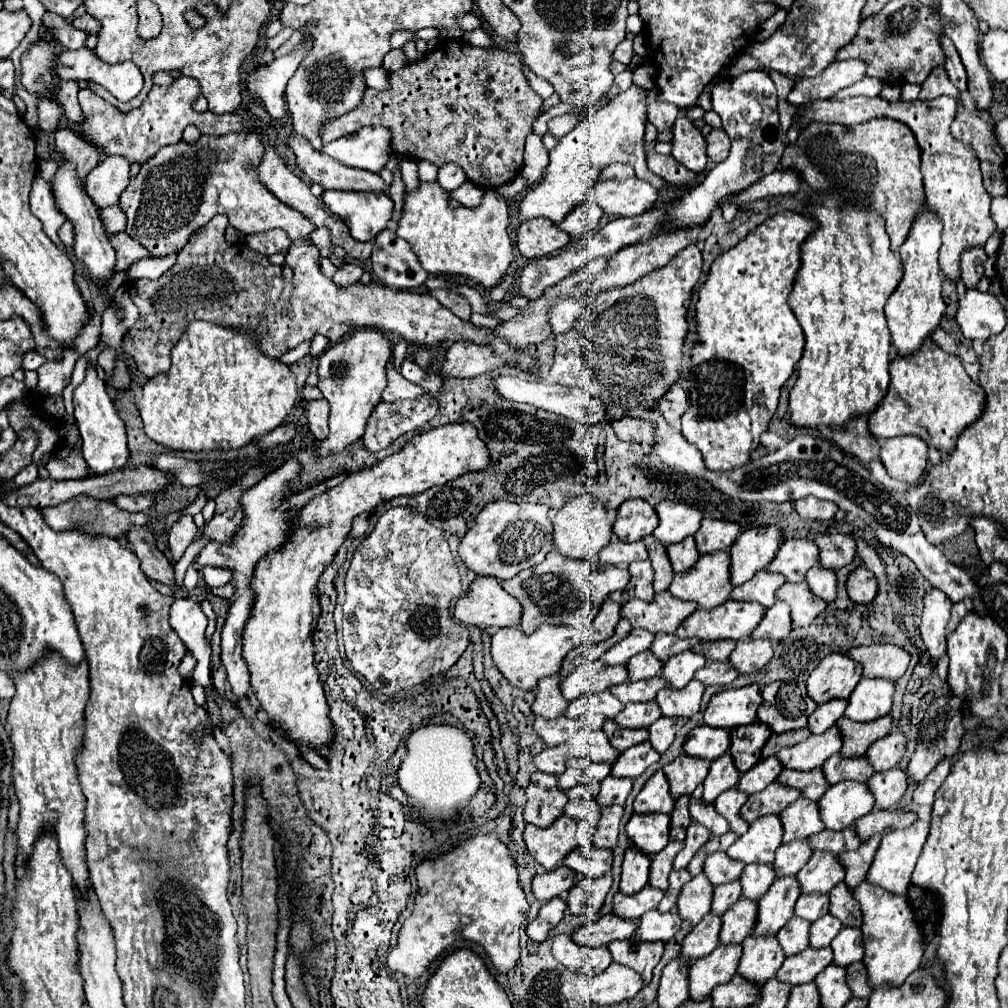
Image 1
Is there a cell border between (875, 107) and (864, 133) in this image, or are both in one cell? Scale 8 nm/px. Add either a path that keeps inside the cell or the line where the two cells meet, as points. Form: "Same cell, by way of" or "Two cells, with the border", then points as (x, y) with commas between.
Two cells, with the border (826, 123), (851, 127), (865, 123), (873, 118), (889, 117), (890, 119), (901, 121), (910, 128)

